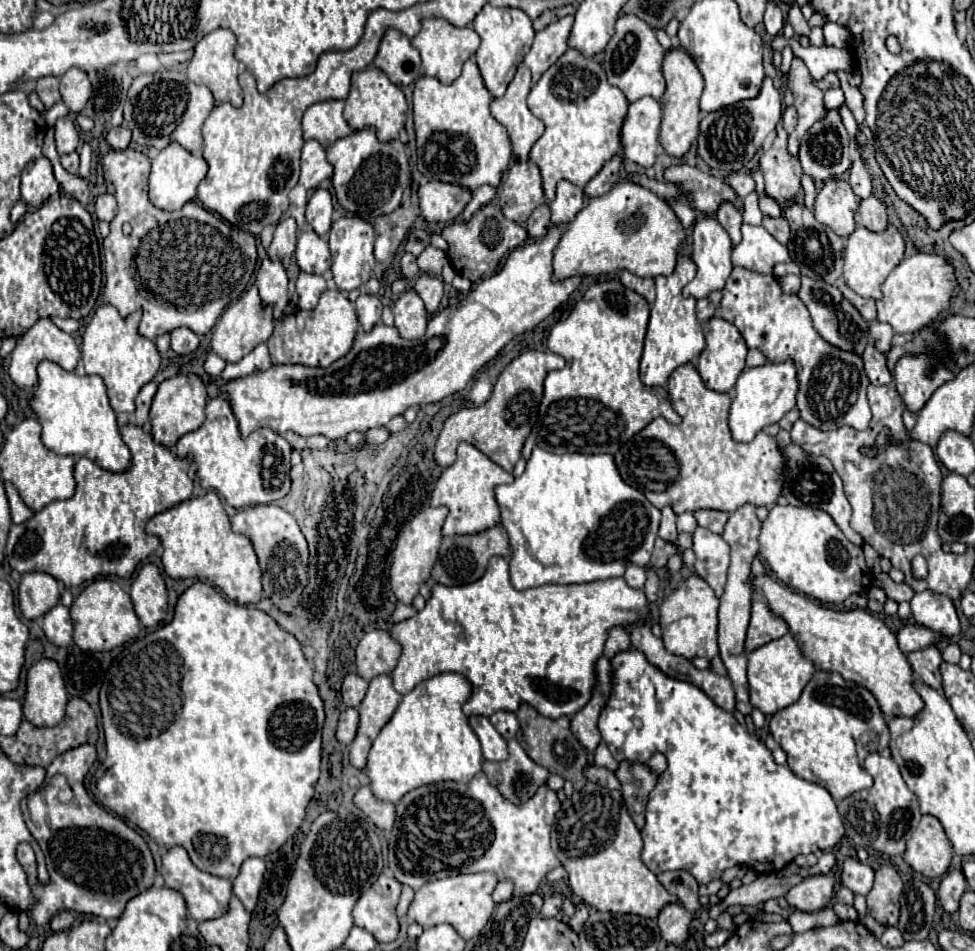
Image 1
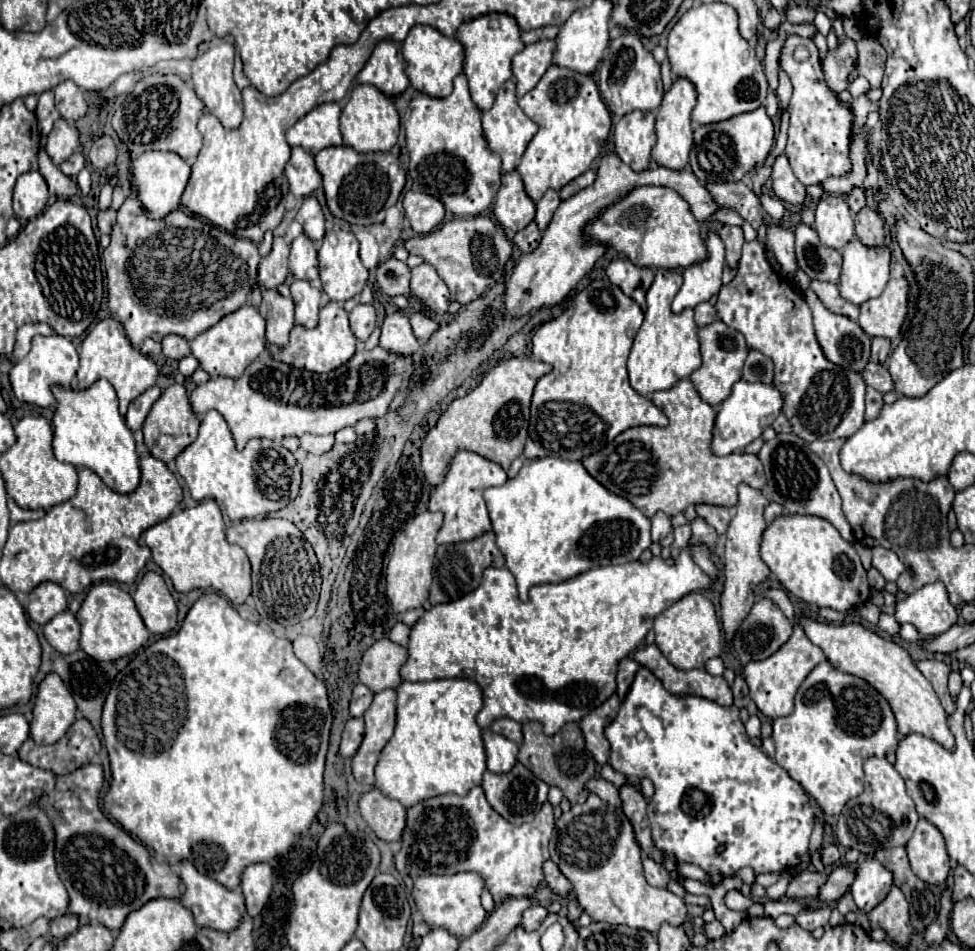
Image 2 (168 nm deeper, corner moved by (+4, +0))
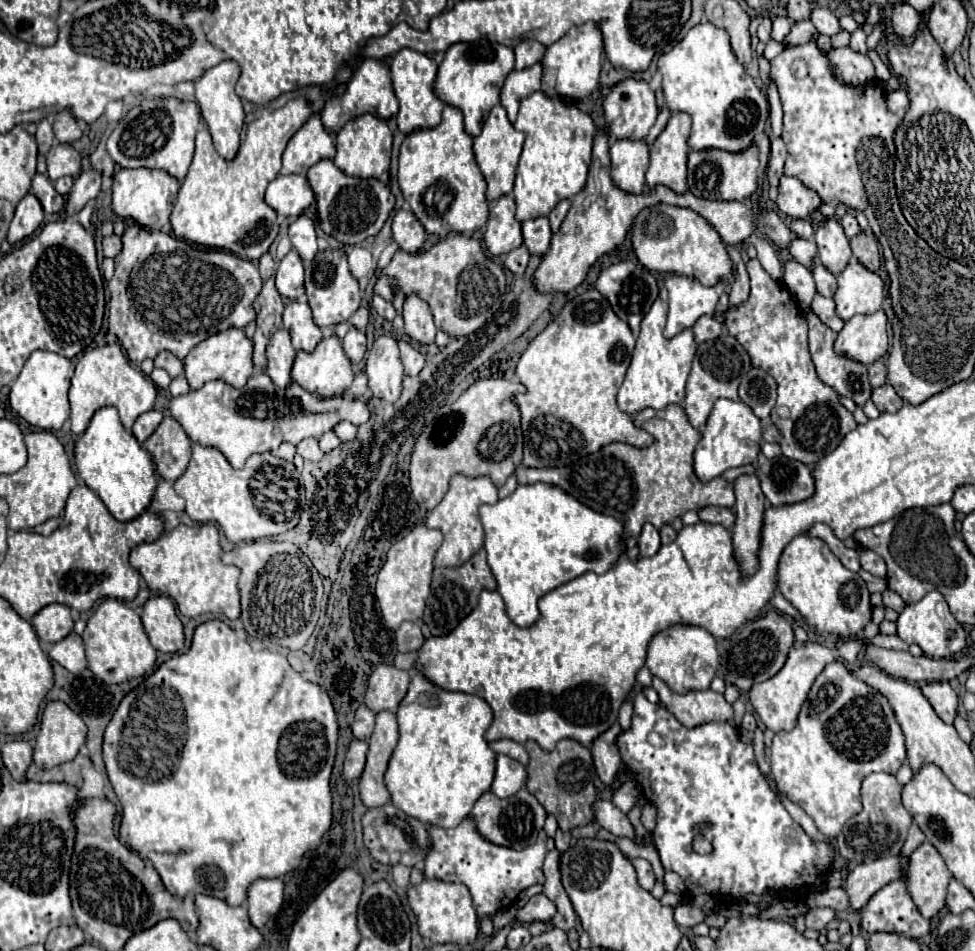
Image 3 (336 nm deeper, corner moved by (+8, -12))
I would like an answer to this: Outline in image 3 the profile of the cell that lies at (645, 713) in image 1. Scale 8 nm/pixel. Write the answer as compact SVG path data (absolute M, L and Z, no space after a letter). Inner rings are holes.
M639 692L635 696L631 726L617 736L617 748L631 778L637 780L643 796L657 808L653 836L661 862L665 870L673 870L685 880L691 896L727 894L739 900L747 892L761 894L767 888L787 890L795 884L795 878L813 886L821 882L827 872L825 868L831 866L833 848L827 842L813 842L789 816L781 800L761 776L753 746L741 742L733 724L707 722L695 728L685 728L663 704L653 704ZM699 832L713 844L713 854L701 856L693 850L693 840Z

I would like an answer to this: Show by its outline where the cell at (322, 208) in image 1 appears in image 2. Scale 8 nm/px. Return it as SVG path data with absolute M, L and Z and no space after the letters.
M309 196L303 200L295 220L303 226L303 232L305 236L309 236L311 242L321 244L323 234L325 234L325 218L323 218L323 210L315 196Z

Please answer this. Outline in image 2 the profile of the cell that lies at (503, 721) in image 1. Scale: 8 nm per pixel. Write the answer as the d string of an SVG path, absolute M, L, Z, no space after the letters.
M509 718L495 720L495 722L491 724L491 730L493 730L493 732L497 732L497 734L501 734L501 736L505 736L505 738L509 738L509 740L513 740L513 742L517 742L517 744L521 744L521 742L523 742L521 724L519 724L519 722L515 722L515 720L509 720Z

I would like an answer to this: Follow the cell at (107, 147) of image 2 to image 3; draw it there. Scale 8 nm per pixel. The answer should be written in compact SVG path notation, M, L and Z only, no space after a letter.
M93 168L83 170L79 174L79 178L75 178L73 190L69 192L69 200L67 200L67 212L69 212L69 216L75 214L77 210L81 210L99 192L101 192L101 172L93 170Z

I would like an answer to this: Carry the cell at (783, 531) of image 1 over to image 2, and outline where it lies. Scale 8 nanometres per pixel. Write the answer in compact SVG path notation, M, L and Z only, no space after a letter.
M781 516L767 526L761 544L761 558L787 592L819 608L847 612L869 600L867 572L851 542L843 540L835 526L817 516Z

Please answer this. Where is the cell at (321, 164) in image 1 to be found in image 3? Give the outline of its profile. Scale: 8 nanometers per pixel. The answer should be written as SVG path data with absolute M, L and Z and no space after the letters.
M281 174L269 182L265 202L277 214L297 218L307 206L315 202L315 194L303 174Z

